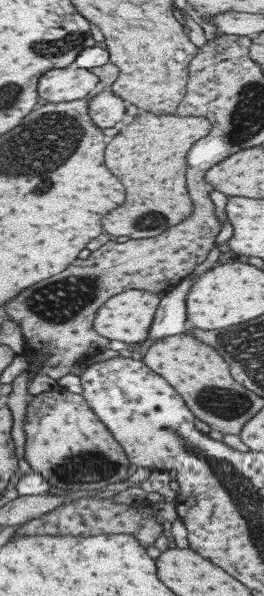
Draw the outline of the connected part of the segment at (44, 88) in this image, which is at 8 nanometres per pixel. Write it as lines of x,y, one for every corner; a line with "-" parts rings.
55,68
38,78
37,96
48,103
79,100
93,90
97,81
97,76
85,68

